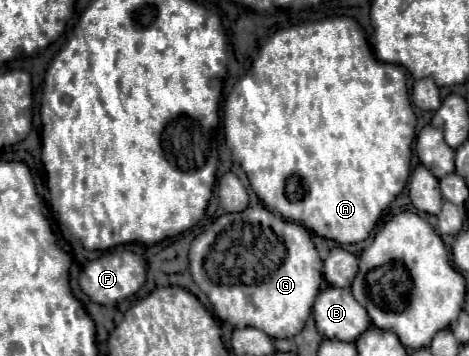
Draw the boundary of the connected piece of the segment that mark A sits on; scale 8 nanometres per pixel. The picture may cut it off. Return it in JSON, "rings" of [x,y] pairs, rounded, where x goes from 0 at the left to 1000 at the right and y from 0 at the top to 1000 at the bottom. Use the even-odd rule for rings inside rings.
{"rings":[[[742,45],[695,48],[678,62],[652,62],[618,79],[601,79],[580,96],[554,132],[550,163],[537,174],[537,191],[520,219],[512,219],[495,258],[482,270],[478,287],[478,371],[482,371],[482,410],[495,427],[495,449],[512,455],[516,478],[525,483],[537,534],[550,556],[601,612],[640,624],[678,663],[699,674],[716,674],[721,685],[755,685],[785,669],[797,629],[804,629],[817,596],[844,556],[874,494],[874,410],[883,393],[887,326],[874,298],[870,253],[866,253],[866,197],[844,180],[819,180],[797,163],[797,143],[778,107],[776,87],[759,56]]]}

